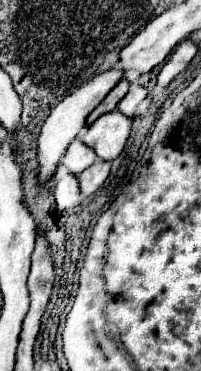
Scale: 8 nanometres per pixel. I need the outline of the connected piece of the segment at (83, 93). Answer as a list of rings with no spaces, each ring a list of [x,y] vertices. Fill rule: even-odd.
[[[111,69],[111,71],[105,71],[105,73],[99,73],[95,75],[91,81],[83,83],[75,93],[67,95],[53,111],[51,115],[45,119],[43,127],[41,127],[41,133],[39,133],[39,139],[37,139],[37,161],[39,161],[39,171],[37,171],[37,185],[39,187],[45,187],[49,183],[49,179],[53,177],[55,169],[59,167],[61,163],[61,157],[65,155],[69,143],[79,135],[79,131],[85,127],[85,121],[89,117],[89,113],[107,97],[107,93],[119,83],[119,79],[123,77],[123,71],[119,69]]]

